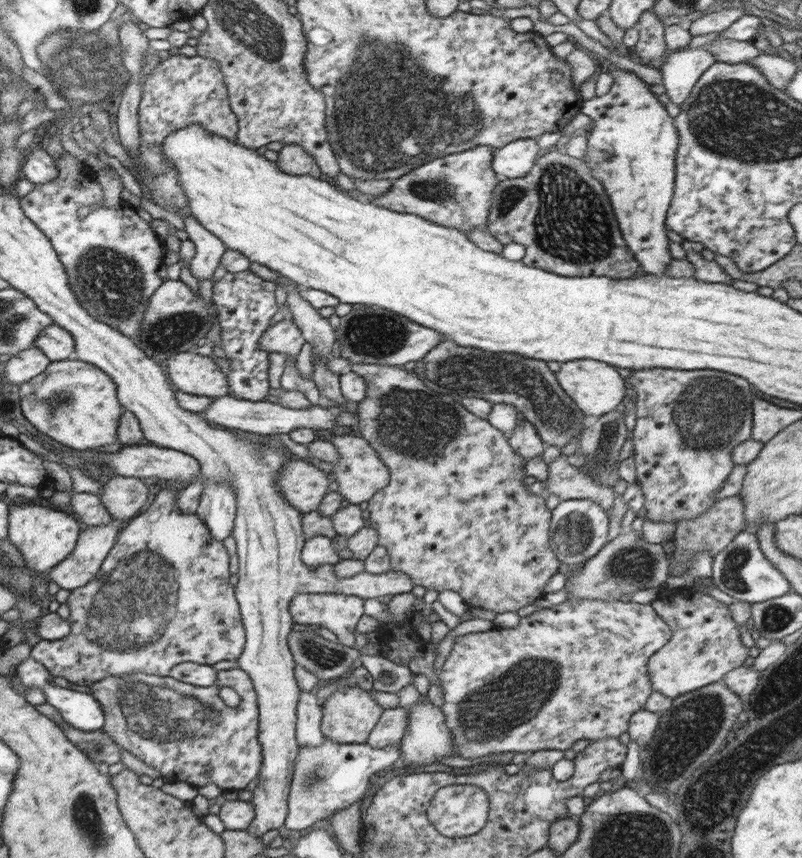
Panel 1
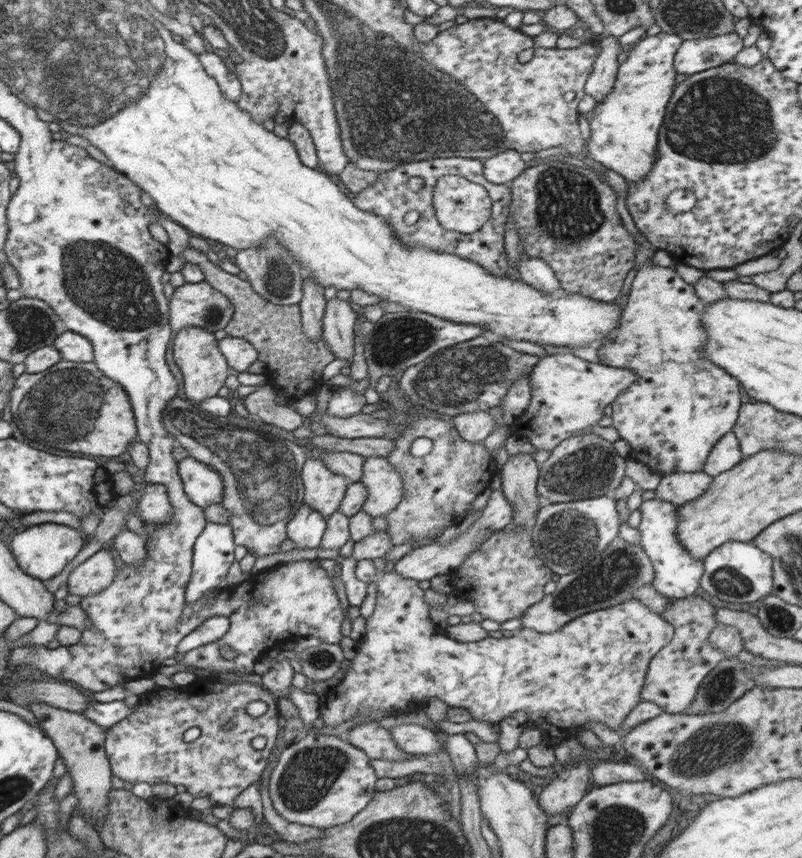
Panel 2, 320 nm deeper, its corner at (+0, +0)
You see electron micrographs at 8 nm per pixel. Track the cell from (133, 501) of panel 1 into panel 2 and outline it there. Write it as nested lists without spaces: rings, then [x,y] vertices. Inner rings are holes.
[[[147,484],[134,510],[138,510],[141,521],[146,523],[170,523],[173,503],[167,486]]]

